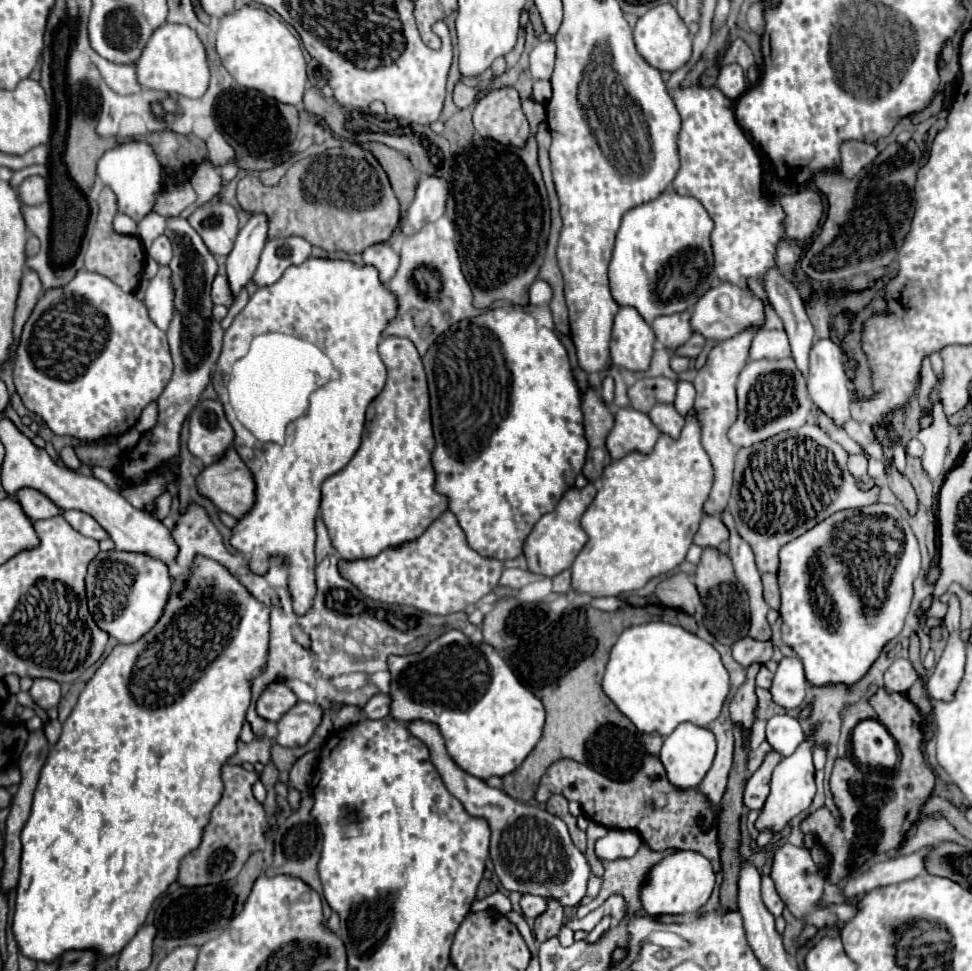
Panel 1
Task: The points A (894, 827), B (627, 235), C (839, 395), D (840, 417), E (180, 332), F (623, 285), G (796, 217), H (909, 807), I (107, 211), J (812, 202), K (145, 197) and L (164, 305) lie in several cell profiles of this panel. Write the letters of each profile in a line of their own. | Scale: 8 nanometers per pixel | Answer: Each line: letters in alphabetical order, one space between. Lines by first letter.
A H
B F
C D
E
G J
I
K
L

